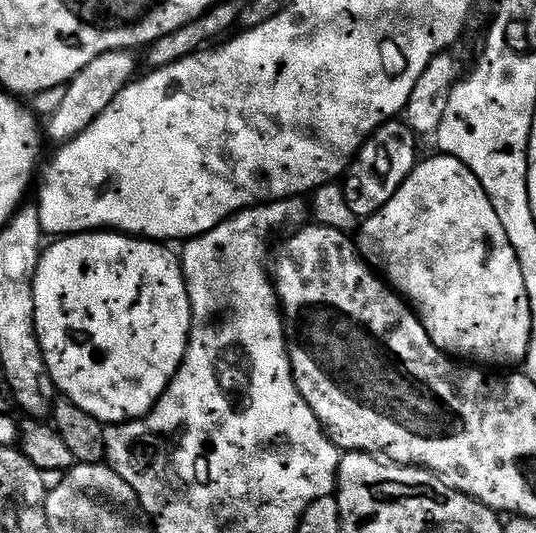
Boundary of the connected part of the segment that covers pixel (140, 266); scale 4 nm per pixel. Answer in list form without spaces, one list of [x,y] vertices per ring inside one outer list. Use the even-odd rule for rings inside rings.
[[[113,230],[79,232],[77,236],[63,236],[55,239],[54,244],[45,249],[38,263],[34,279],[34,301],[36,302],[36,334],[48,374],[55,389],[65,399],[71,400],[84,414],[92,414],[104,426],[125,424],[127,421],[140,420],[156,406],[172,378],[180,370],[186,347],[190,341],[190,299],[186,289],[186,279],[182,276],[182,266],[177,255],[169,252],[169,247],[153,240],[144,240],[137,236],[127,236]]]

